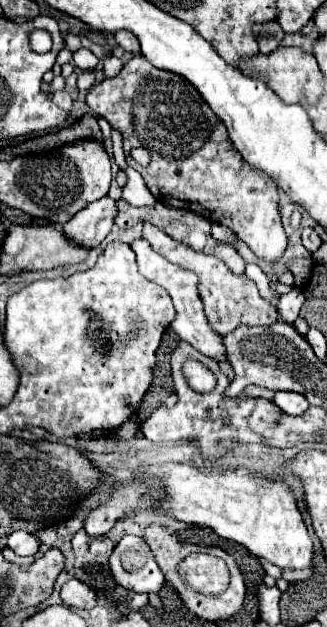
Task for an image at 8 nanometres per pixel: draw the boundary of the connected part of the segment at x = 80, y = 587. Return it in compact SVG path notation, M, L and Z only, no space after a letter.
M70 579L62 591L60 597L66 605L70 607L80 607L80 609L92 609L96 605L96 593L92 591L92 587L88 587L86 583L80 583L80 579Z

